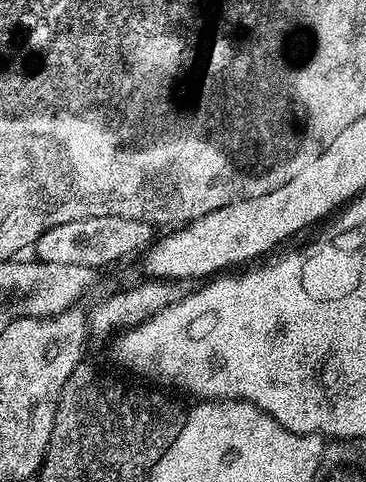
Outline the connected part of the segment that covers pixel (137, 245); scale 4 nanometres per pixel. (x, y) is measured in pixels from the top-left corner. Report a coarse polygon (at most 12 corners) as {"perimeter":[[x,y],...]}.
{"perimeter":[[78,218],[34,245],[43,264],[93,270],[143,253],[153,225]]}

